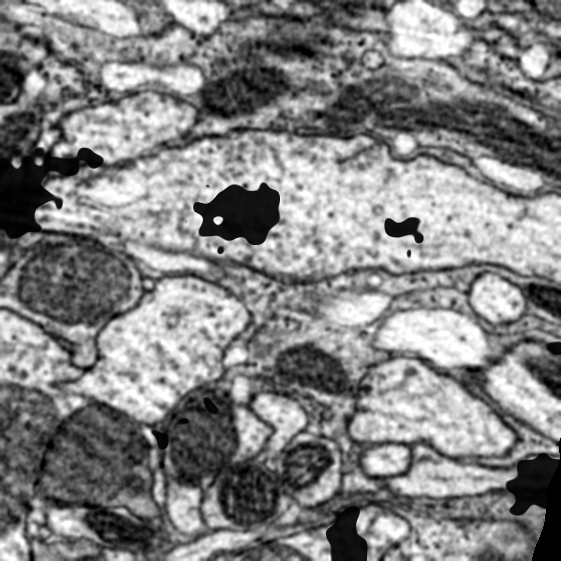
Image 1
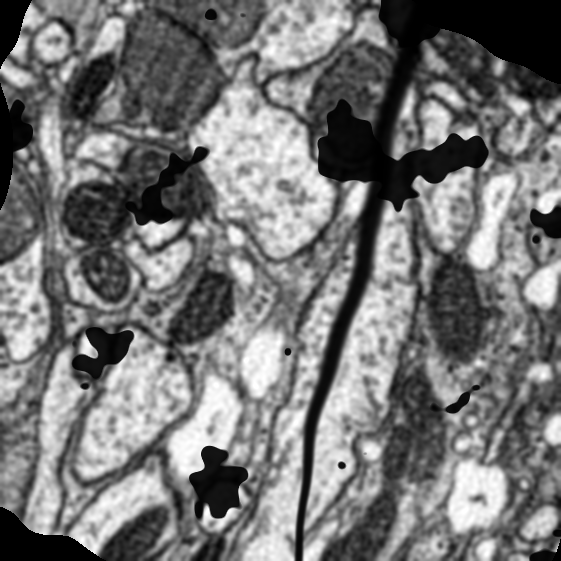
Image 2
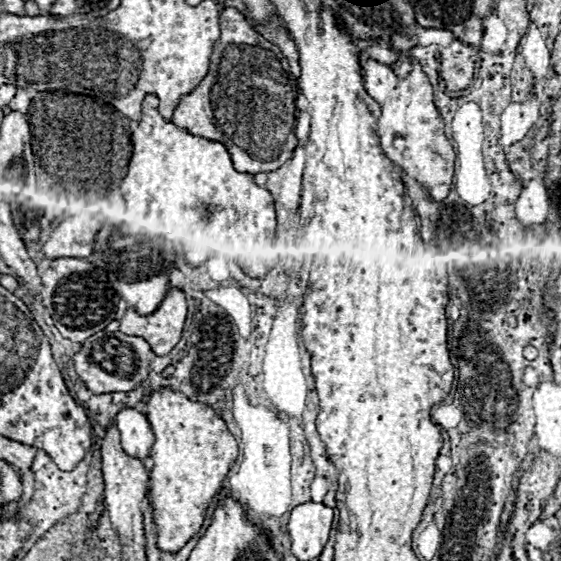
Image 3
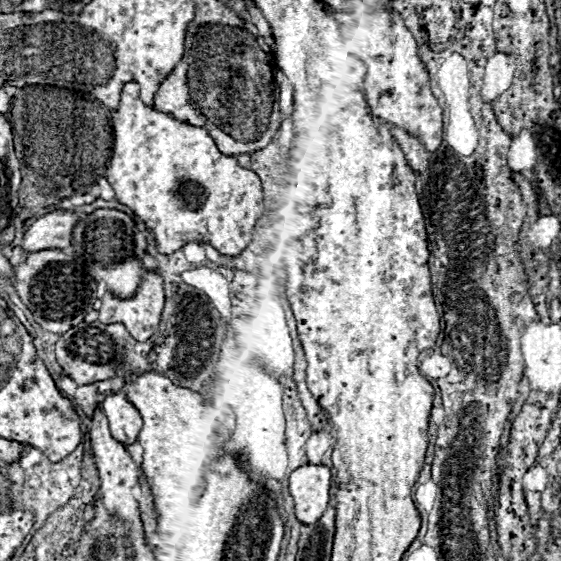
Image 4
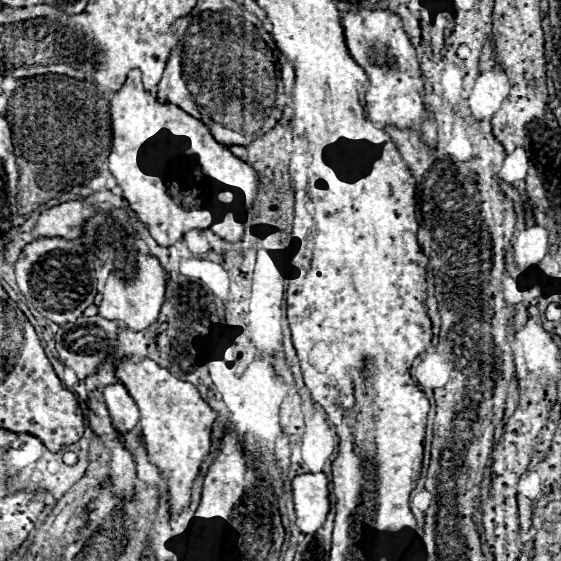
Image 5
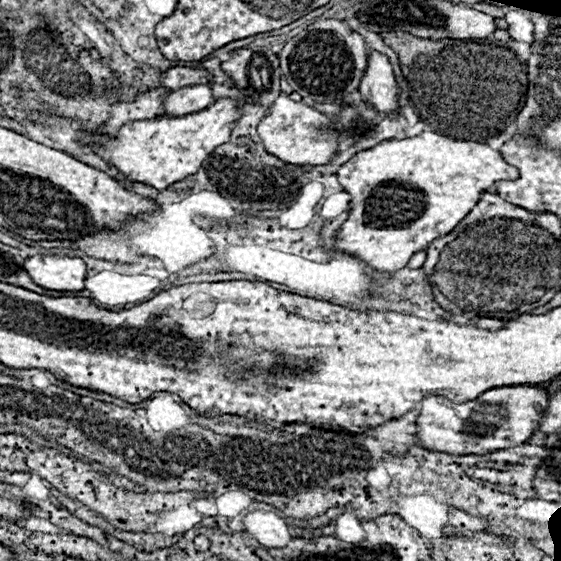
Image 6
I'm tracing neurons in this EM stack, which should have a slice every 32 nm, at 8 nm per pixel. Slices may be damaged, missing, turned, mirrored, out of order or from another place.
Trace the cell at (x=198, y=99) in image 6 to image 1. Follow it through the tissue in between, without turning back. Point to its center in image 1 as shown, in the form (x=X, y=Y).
(x=387, y=459)

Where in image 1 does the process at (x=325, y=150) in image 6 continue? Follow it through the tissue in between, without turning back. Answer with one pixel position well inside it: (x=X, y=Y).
(x=283, y=413)

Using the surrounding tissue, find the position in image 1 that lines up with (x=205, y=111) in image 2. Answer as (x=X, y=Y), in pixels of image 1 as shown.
(x=120, y=414)

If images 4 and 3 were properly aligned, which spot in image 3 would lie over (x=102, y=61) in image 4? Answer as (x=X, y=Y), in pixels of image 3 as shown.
(x=124, y=70)

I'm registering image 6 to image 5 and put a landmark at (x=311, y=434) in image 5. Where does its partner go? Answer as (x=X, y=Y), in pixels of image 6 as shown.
(x=124, y=283)

